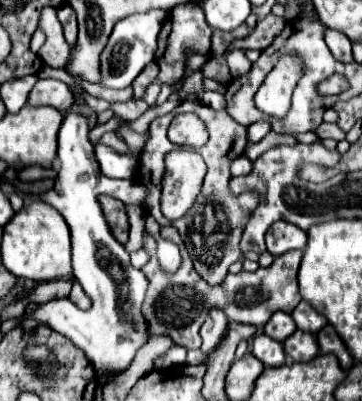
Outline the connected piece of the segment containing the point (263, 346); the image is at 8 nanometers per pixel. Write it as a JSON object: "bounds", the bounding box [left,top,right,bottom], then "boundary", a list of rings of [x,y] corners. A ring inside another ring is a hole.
{"bounds":[252,333,286,367],"boundary":[[[260,333],[254,337],[252,343],[252,353],[266,365],[266,367],[278,367],[284,365],[286,361],[286,353],[280,341],[268,337],[266,333]]]}

